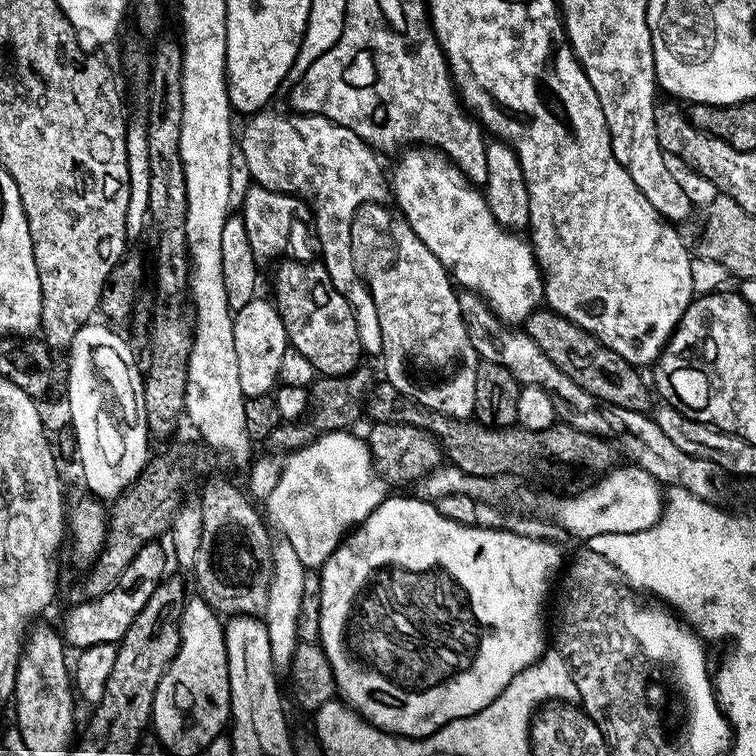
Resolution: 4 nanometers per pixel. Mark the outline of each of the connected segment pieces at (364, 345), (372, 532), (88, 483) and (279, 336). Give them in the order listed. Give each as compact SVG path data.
M261 110L251 117L252 120L238 136L238 152L244 155L244 164L248 172L256 176L255 183L262 188L275 192L287 192L301 198L312 196L312 204L316 207L316 236L320 239L322 263L330 274L330 282L350 302L358 322L358 336L361 349L372 356L382 353L382 326L378 326L378 310L374 306L374 298L368 293L356 271L356 263L352 257L350 246L350 226L354 214L364 204L384 202L390 196L390 180L380 169L381 157L354 130L346 130L346 126L336 124L325 116L306 116L303 114L287 114L279 116L273 110Z
M389 495L387 500L380 503L378 510L374 510L374 514L370 514L344 537L324 567L319 569L322 622L318 643L326 658L330 658L330 670L334 670L337 693L349 708L370 721L375 728L391 732L393 736L419 738L434 734L442 726L458 718L473 716L478 710L490 706L490 702L494 702L494 698L498 698L498 694L510 686L519 672L535 664L544 655L544 595L548 592L548 579L561 575L566 556L560 553L559 543L514 534L504 528L459 524L438 514L435 503L412 496Z
M89 323L76 332L75 347L71 349L72 357L68 360L68 412L72 415L72 432L76 435L80 472L84 475L85 486L89 488L85 489L101 501L112 502L143 475L150 459L150 433L144 405L145 373L136 365L131 346L106 325L96 323Z
M257 298L235 309L232 317L234 350L238 350L238 378L245 397L267 396L277 387L282 354L290 347L280 312L271 299Z

